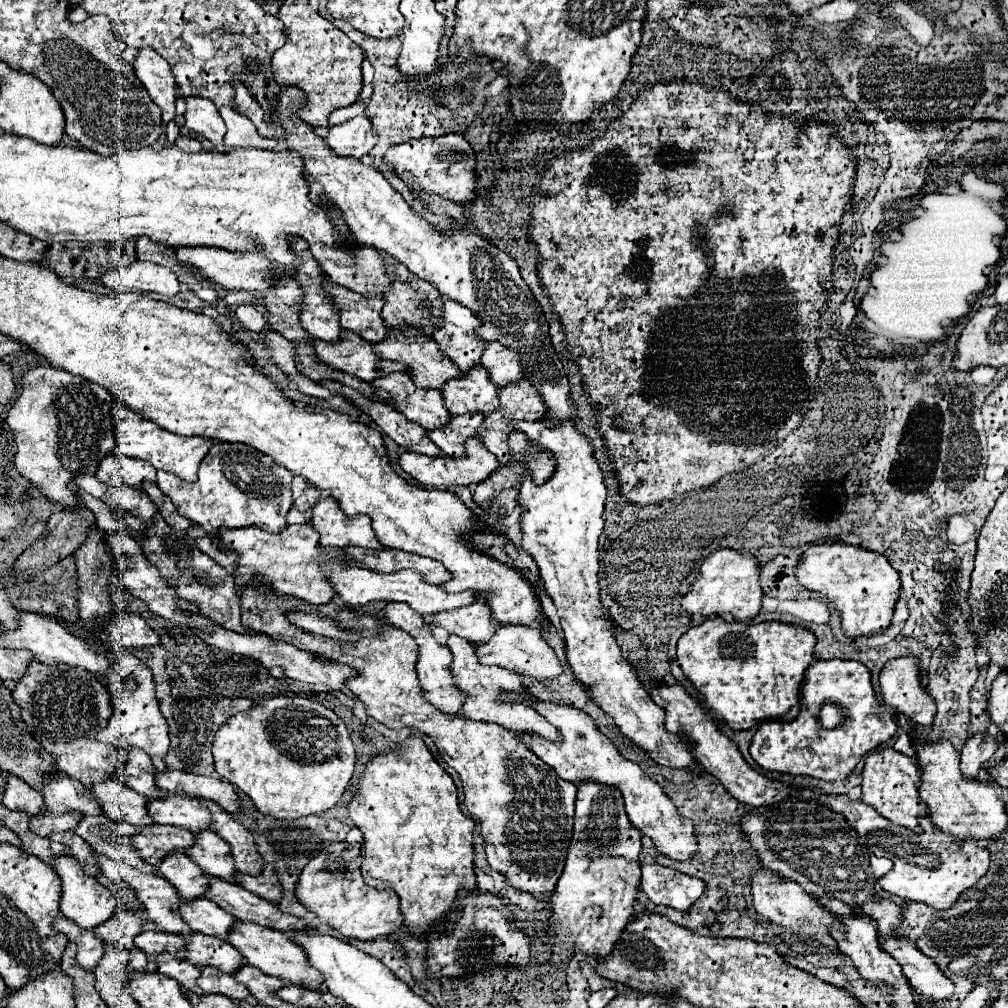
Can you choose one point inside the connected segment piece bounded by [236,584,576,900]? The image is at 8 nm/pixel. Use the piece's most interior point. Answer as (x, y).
(525, 810)

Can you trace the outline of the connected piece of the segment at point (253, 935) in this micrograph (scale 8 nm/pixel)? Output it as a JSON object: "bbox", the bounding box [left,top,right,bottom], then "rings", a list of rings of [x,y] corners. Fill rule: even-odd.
{"bbox":[228,920,324,990],"rings":[[[238,920],[236,926],[232,926],[232,934],[228,934],[228,944],[232,944],[246,958],[246,962],[250,966],[260,968],[268,976],[278,976],[292,984],[302,982],[302,986],[308,990],[322,990],[324,978],[320,976],[320,972],[316,972],[308,964],[304,950],[296,942],[292,942],[292,938],[286,932],[278,932],[278,930],[270,930],[260,924],[254,924],[254,922]]]}

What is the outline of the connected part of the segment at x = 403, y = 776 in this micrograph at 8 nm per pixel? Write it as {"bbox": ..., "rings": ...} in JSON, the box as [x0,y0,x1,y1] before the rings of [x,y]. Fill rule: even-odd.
{"bbox":[348,736,478,936],"rings":[[[410,736],[396,750],[384,752],[366,764],[360,778],[360,790],[348,806],[350,820],[364,834],[364,862],[360,866],[364,880],[376,888],[390,888],[400,898],[404,926],[414,936],[426,936],[428,930],[440,928],[448,932],[460,916],[460,908],[452,908],[460,888],[474,892],[478,888],[474,874],[474,820],[464,816],[458,806],[458,790],[452,776],[434,760],[422,738]]]}

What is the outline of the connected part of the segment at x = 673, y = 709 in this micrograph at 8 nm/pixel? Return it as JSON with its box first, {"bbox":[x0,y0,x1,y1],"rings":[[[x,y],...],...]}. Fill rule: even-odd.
{"bbox":[650,682,790,806],"rings":[[[664,682],[660,686],[654,686],[650,690],[650,696],[652,696],[652,700],[658,706],[666,704],[664,706],[664,710],[666,710],[666,730],[670,734],[680,736],[680,740],[688,744],[694,760],[704,768],[704,772],[712,774],[718,782],[722,782],[722,786],[738,802],[744,802],[748,806],[770,806],[774,802],[780,802],[780,800],[784,800],[784,798],[790,796],[790,790],[788,790],[786,784],[772,782],[772,780],[760,776],[756,770],[752,770],[746,764],[746,760],[742,758],[742,754],[736,748],[736,744],[718,730],[718,726],[714,724],[714,720],[704,714],[704,710],[700,708],[698,700],[694,700],[684,690],[682,684],[666,684]]]}

